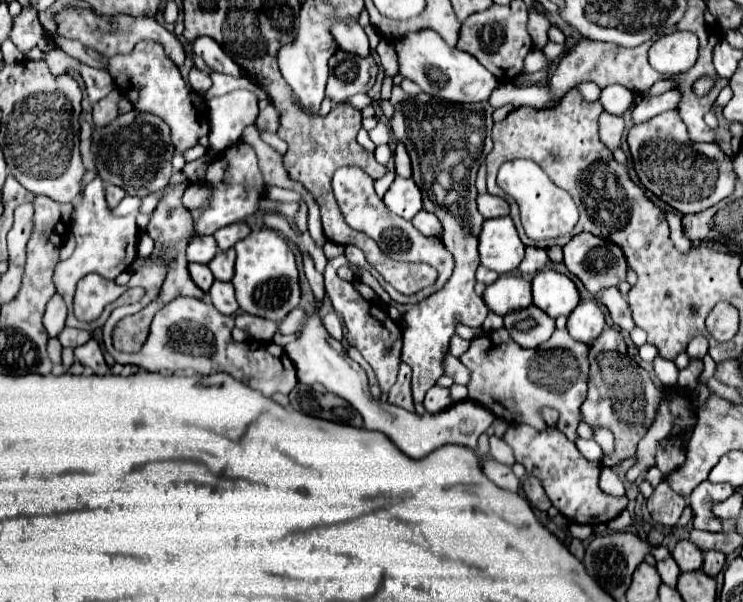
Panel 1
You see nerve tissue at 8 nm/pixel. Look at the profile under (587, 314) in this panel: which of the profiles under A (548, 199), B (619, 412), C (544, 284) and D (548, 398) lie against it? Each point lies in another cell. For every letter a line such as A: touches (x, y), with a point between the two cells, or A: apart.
A: apart
B: touches (599, 335)
C: touches (574, 308)
D: touches (574, 338)

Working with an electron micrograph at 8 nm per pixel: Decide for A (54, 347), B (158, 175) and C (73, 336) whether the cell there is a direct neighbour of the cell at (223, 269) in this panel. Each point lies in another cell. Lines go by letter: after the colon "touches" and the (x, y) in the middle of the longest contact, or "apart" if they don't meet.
A: apart
B: apart
C: apart

